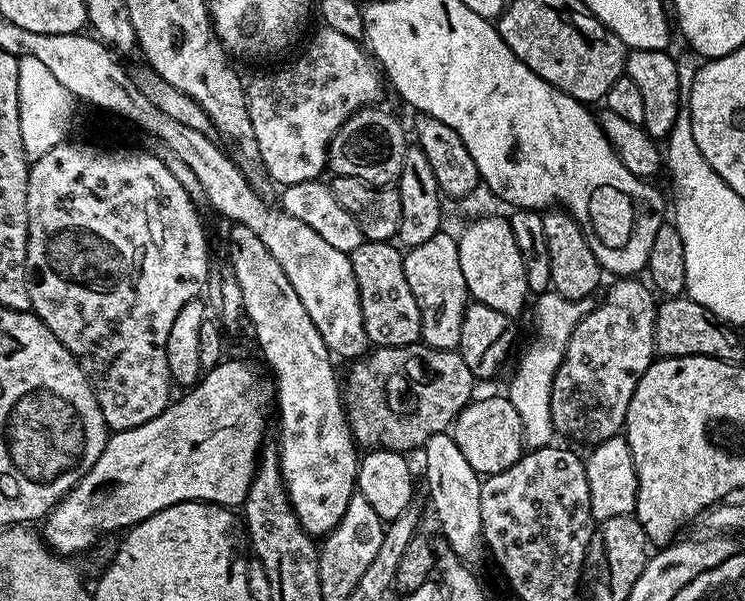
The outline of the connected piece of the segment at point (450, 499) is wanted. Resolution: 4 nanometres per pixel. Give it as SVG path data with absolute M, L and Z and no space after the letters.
M448 432L434 434L424 443L424 480L428 483L428 496L432 499L432 508L436 511L436 520L440 523L439 535L448 543L450 550L458 554L465 564L475 565L475 560L484 552L482 537L482 498L480 486L482 477L466 462L462 450Z

